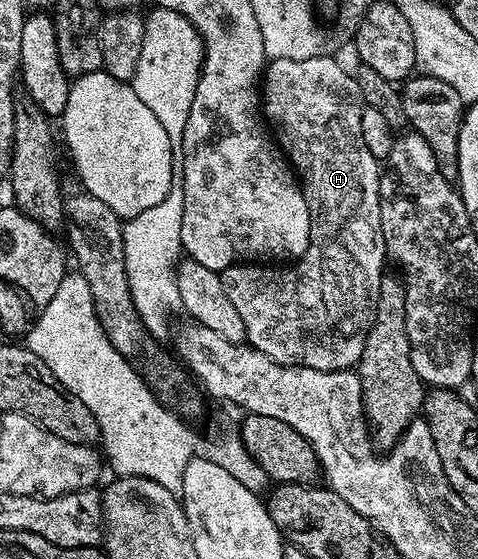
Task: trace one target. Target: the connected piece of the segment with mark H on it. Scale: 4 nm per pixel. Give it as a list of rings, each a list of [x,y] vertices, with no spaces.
[[[324,54],[321,56],[314,56],[313,58],[305,58],[304,60],[294,60],[293,58],[281,58],[280,60],[272,60],[266,65],[265,71],[261,77],[261,112],[265,117],[266,123],[269,125],[270,131],[273,133],[274,139],[277,141],[280,148],[283,149],[283,155],[287,157],[292,168],[295,169],[300,177],[300,183],[303,186],[303,193],[305,194],[305,202],[311,211],[311,241],[305,250],[305,254],[294,261],[290,266],[264,266],[259,262],[240,262],[229,266],[222,272],[223,285],[225,286],[225,294],[229,294],[229,302],[233,302],[233,310],[237,310],[237,314],[241,314],[241,322],[245,322],[245,334],[247,335],[246,343],[250,347],[257,349],[261,354],[265,354],[269,358],[273,358],[273,362],[284,364],[285,366],[297,366],[298,368],[312,368],[313,370],[325,370],[326,372],[342,372],[350,369],[352,366],[358,365],[361,358],[361,350],[365,350],[365,342],[367,335],[371,329],[371,323],[375,317],[377,310],[377,298],[381,290],[381,282],[385,275],[383,269],[383,260],[387,256],[387,246],[383,243],[383,231],[381,230],[381,214],[379,213],[379,177],[381,175],[380,161],[373,158],[373,154],[369,154],[369,150],[365,147],[365,138],[361,138],[361,114],[364,110],[363,95],[361,94],[361,86],[358,79],[354,75],[351,76],[338,64],[337,61],[331,57],[331,54]]]

